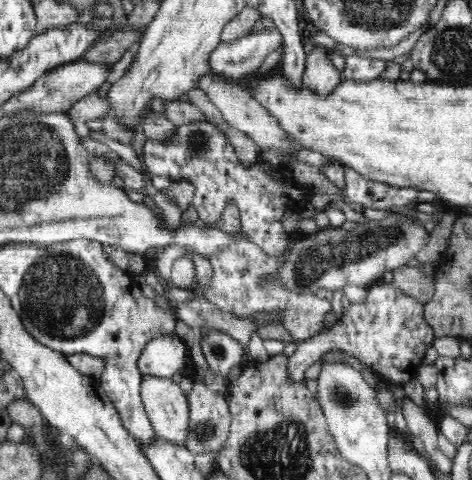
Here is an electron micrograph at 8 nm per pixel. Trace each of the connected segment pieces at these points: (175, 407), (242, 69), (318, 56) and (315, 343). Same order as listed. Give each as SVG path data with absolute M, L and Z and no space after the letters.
M141 378L143 405L155 434L172 446L186 447L191 424L186 392L172 379Z
M266 27L251 30L234 41L220 41L211 52L210 65L216 73L238 84L250 80L249 76L282 44L283 38L277 31L271 32Z
M318 41L315 47L307 52L304 72L304 85L323 98L334 92L334 88L342 80L342 74L326 55L327 46L327 43Z
M382 279L367 288L367 296L363 302L351 302L348 308L344 307L343 315L330 328L323 328L318 335L311 336L299 342L296 352L292 354L288 362L289 382L303 381L304 372L311 365L326 356L332 350L340 350L358 359L368 370L381 376L381 380L401 386L408 384L422 368L422 362L426 351L433 346L433 328L427 323L424 316L424 307L413 296L404 293L393 283L386 283Z

